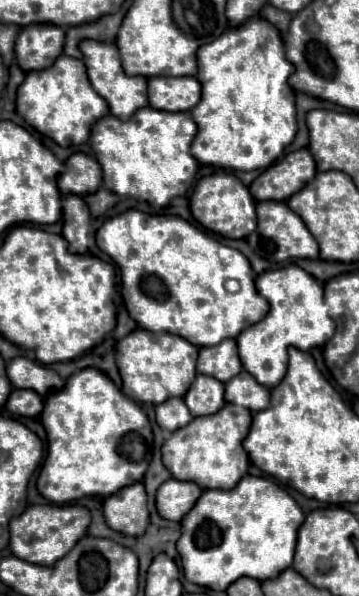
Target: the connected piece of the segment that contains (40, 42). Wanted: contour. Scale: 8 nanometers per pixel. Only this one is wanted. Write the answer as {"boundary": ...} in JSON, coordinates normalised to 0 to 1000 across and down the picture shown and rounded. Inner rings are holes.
{"boundary":[[[84,40],[45,64],[45,104],[67,121],[134,114],[173,91],[178,50],[139,40]]]}

